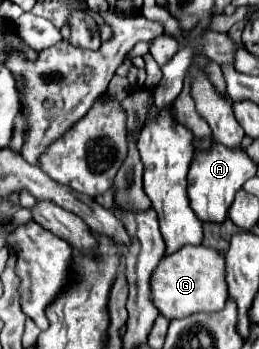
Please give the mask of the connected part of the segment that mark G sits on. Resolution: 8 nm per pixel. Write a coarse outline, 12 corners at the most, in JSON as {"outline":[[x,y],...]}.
{"outline":[[203,245],[165,255],[151,301],[167,319],[219,311],[225,259]]}

